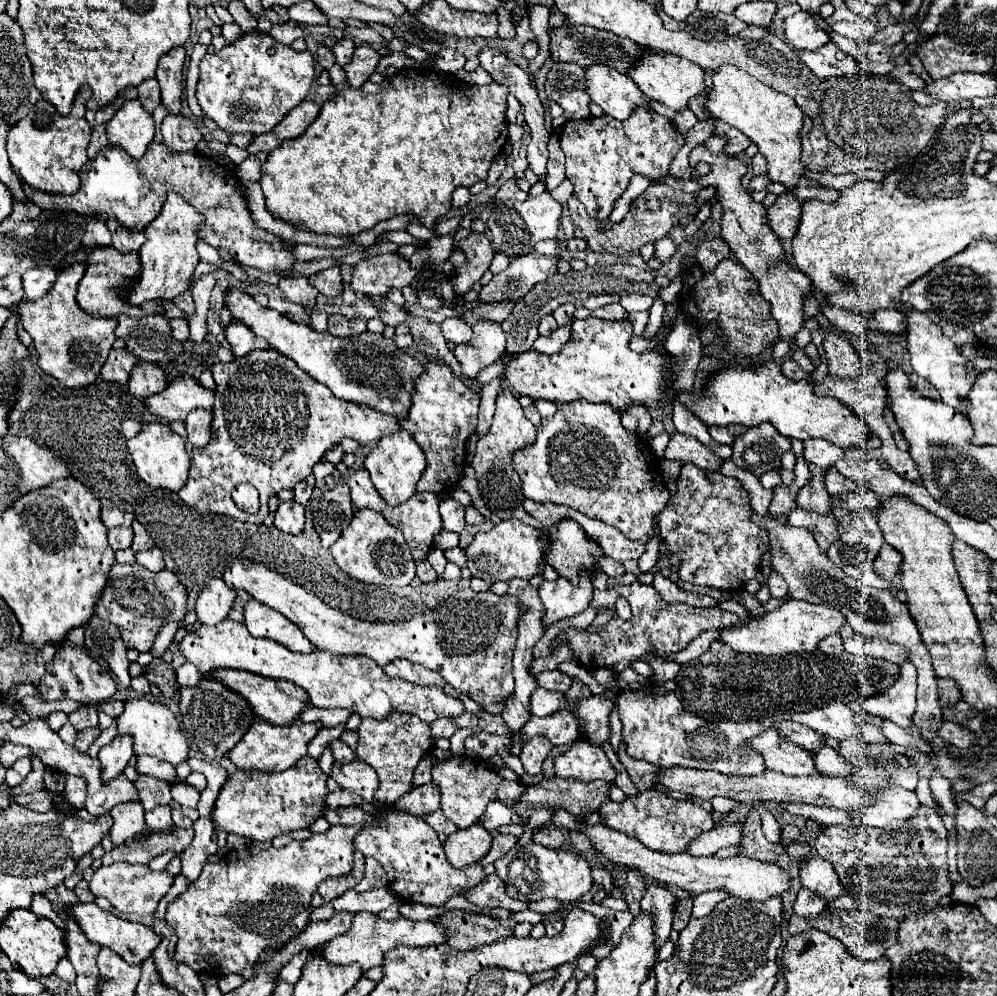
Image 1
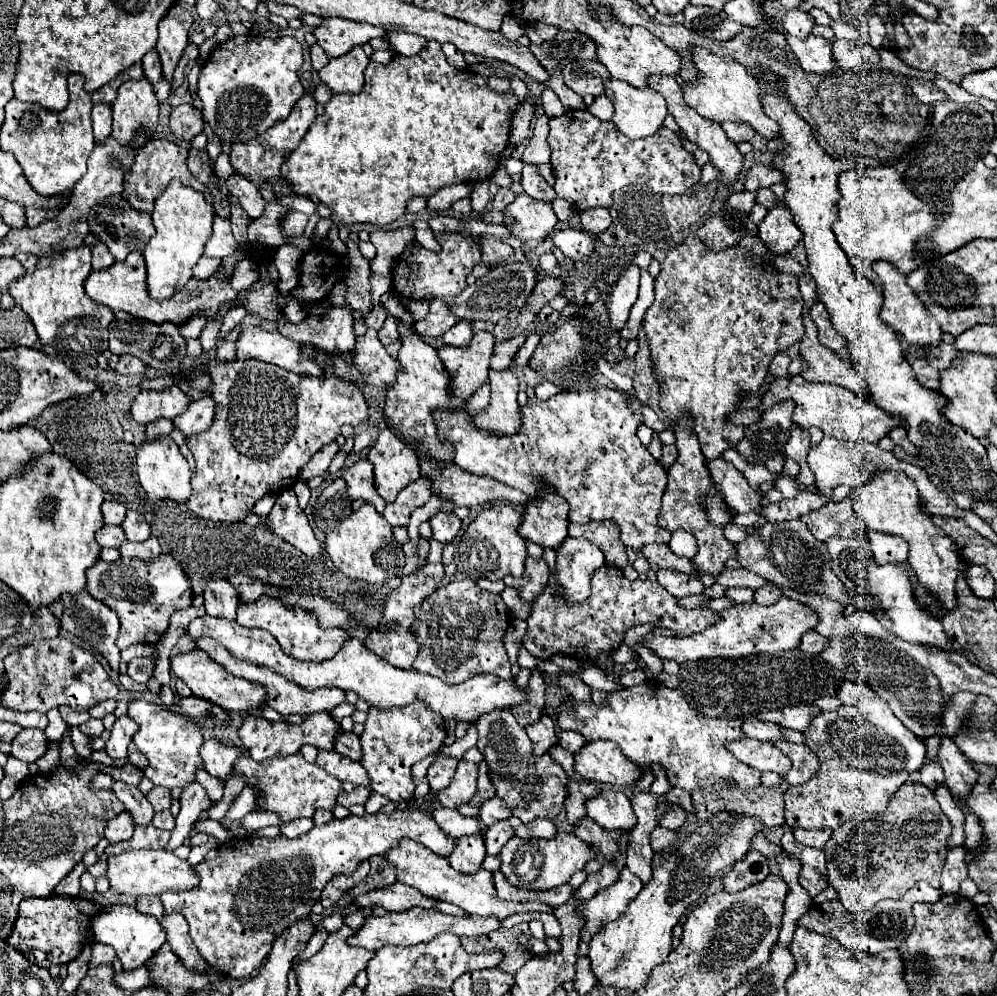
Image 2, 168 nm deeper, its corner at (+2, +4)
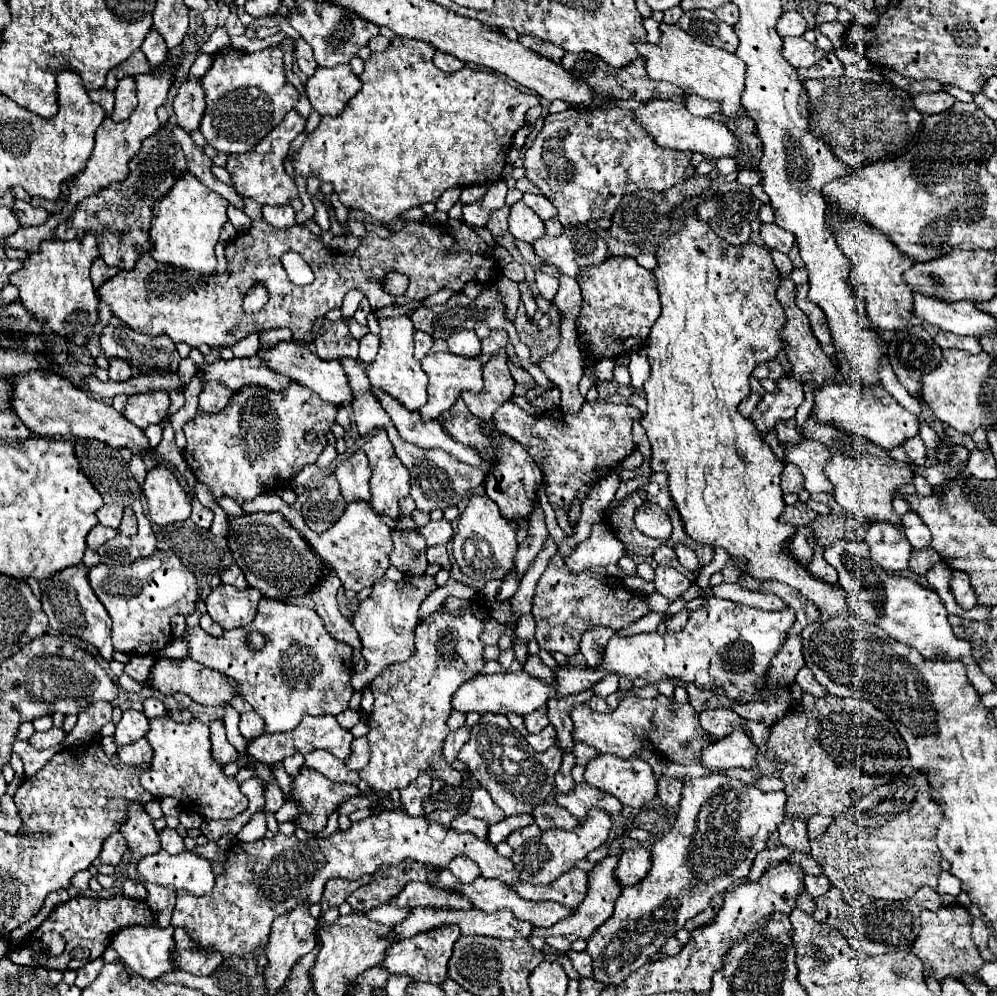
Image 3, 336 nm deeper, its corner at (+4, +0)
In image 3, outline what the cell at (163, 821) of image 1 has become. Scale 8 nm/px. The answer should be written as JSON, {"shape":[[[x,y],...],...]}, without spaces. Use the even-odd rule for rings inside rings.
{"shape":[[[168,826],[160,832],[160,846],[162,846],[162,850],[166,850],[170,854],[180,854],[184,850],[182,836],[174,828],[168,828]]]}

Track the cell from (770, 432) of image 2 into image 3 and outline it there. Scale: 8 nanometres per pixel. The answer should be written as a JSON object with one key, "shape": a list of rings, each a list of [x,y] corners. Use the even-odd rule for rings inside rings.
{"shape":[[[784,376],[778,380],[780,392],[778,394],[764,394],[758,408],[752,412],[752,422],[762,434],[768,434],[774,430],[774,424],[778,420],[794,418],[796,408],[804,400],[804,388],[796,380],[790,380],[790,376]]]}

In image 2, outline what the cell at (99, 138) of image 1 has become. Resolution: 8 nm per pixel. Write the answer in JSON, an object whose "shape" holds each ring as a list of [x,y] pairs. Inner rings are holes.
{"shape":[[[94,104],[92,108],[92,126],[96,142],[104,142],[112,132],[112,106],[108,104]]]}

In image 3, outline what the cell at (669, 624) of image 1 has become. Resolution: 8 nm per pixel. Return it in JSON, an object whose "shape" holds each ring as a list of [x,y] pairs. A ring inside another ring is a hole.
{"shape":[[[556,554],[550,558],[544,574],[540,576],[538,584],[536,584],[536,594],[534,594],[534,604],[532,604],[532,614],[536,620],[536,640],[540,644],[542,650],[556,654],[562,652],[566,656],[574,656],[578,652],[578,644],[580,644],[580,636],[594,626],[608,626],[612,630],[620,630],[626,628],[628,624],[640,620],[642,616],[646,616],[650,612],[648,600],[642,594],[630,592],[622,578],[618,576],[604,576],[598,572],[582,572],[582,576],[570,576],[570,572],[566,572],[566,566],[562,564],[562,556]]]}

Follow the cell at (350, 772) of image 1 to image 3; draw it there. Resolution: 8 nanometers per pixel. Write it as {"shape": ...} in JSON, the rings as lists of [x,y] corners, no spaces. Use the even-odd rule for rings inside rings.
{"shape":[[[314,750],[310,754],[306,754],[306,762],[308,768],[320,772],[322,776],[326,776],[332,782],[344,782],[344,784],[358,784],[358,772],[348,770],[346,764],[338,758],[334,758],[330,752],[326,750]]]}

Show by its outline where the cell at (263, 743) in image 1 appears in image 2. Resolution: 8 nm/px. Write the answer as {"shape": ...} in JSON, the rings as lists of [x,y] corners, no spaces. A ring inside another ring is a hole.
{"shape":[[[314,712],[308,714],[302,724],[284,724],[284,722],[268,722],[260,716],[248,716],[240,728],[240,738],[242,738],[242,748],[248,750],[248,754],[262,762],[266,758],[284,758],[290,754],[296,754],[304,744],[312,744],[320,750],[332,750],[336,736],[342,732],[340,724],[328,714],[328,712]]]}

